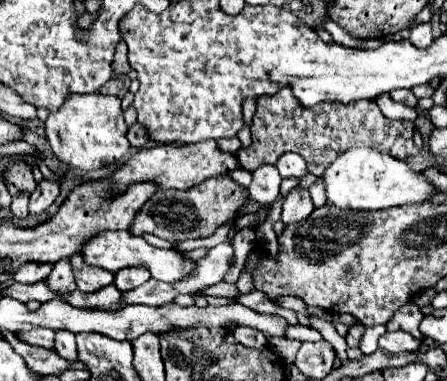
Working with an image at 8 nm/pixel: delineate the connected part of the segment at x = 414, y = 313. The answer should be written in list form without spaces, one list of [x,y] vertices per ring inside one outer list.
[[[407,303],[407,305],[403,305],[395,311],[395,315],[391,317],[391,321],[385,327],[387,327],[387,331],[403,329],[403,331],[411,333],[415,339],[423,339],[423,335],[419,331],[419,321],[421,319],[423,319],[423,313],[419,311],[419,307],[413,305],[413,303]]]

